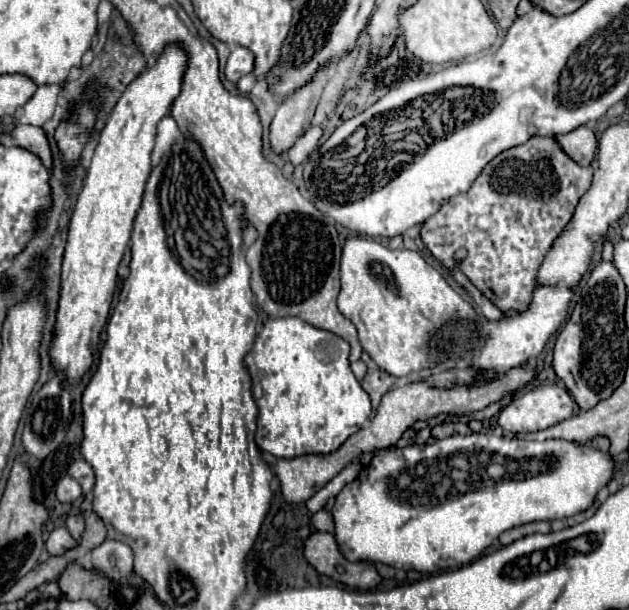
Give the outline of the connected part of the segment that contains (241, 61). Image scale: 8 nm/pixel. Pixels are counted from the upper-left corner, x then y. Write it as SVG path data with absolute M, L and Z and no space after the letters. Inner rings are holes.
M236 47L226 63L224 75L228 81L236 83L242 75L248 75L254 69L254 55L250 55L250 51L246 51L246 47Z

